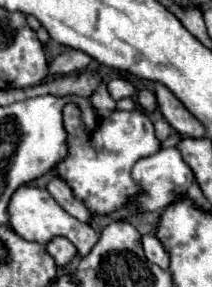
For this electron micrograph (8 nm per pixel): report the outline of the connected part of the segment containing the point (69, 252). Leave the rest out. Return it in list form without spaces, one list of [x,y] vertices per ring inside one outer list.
[[[52,238],[52,242],[48,242],[46,248],[54,256],[58,266],[66,266],[76,256],[76,248],[68,238]]]

